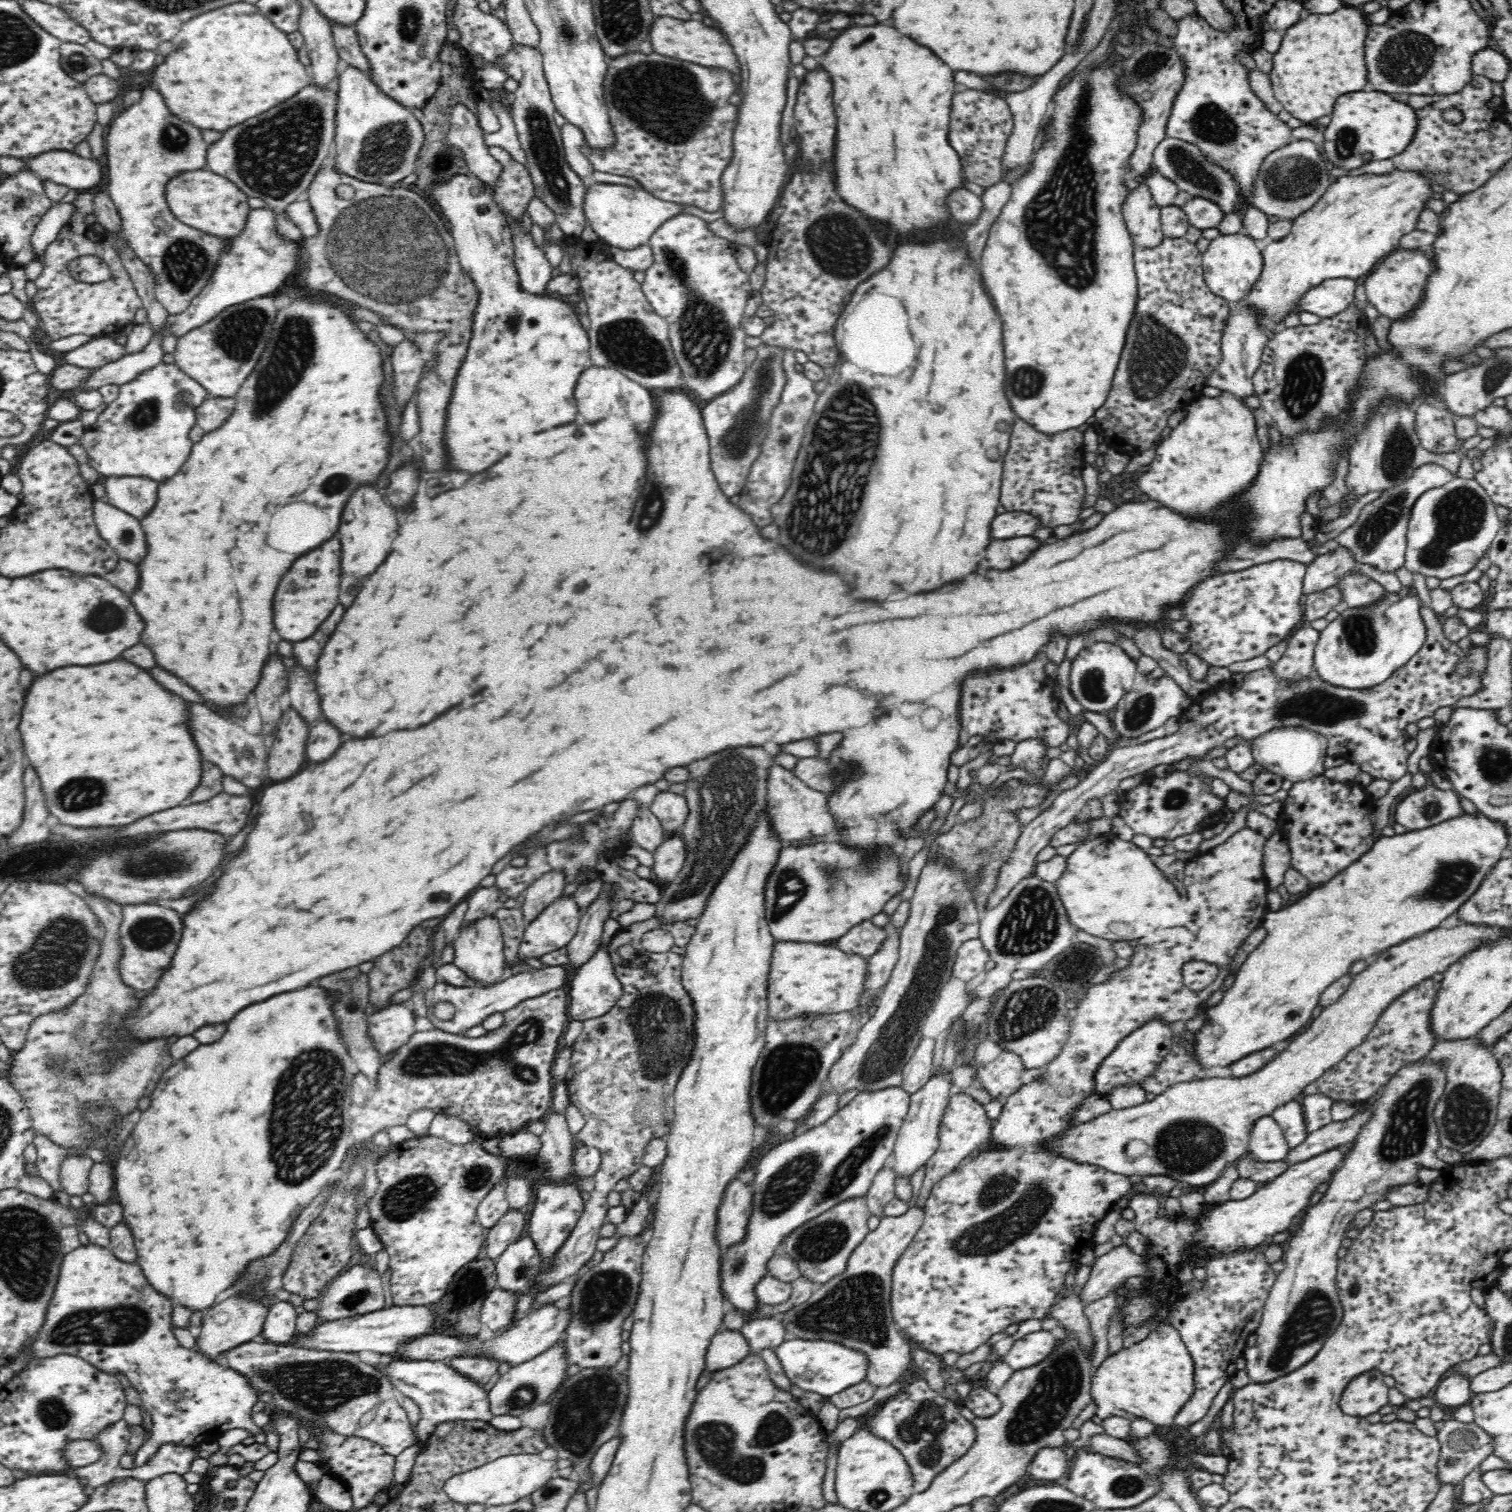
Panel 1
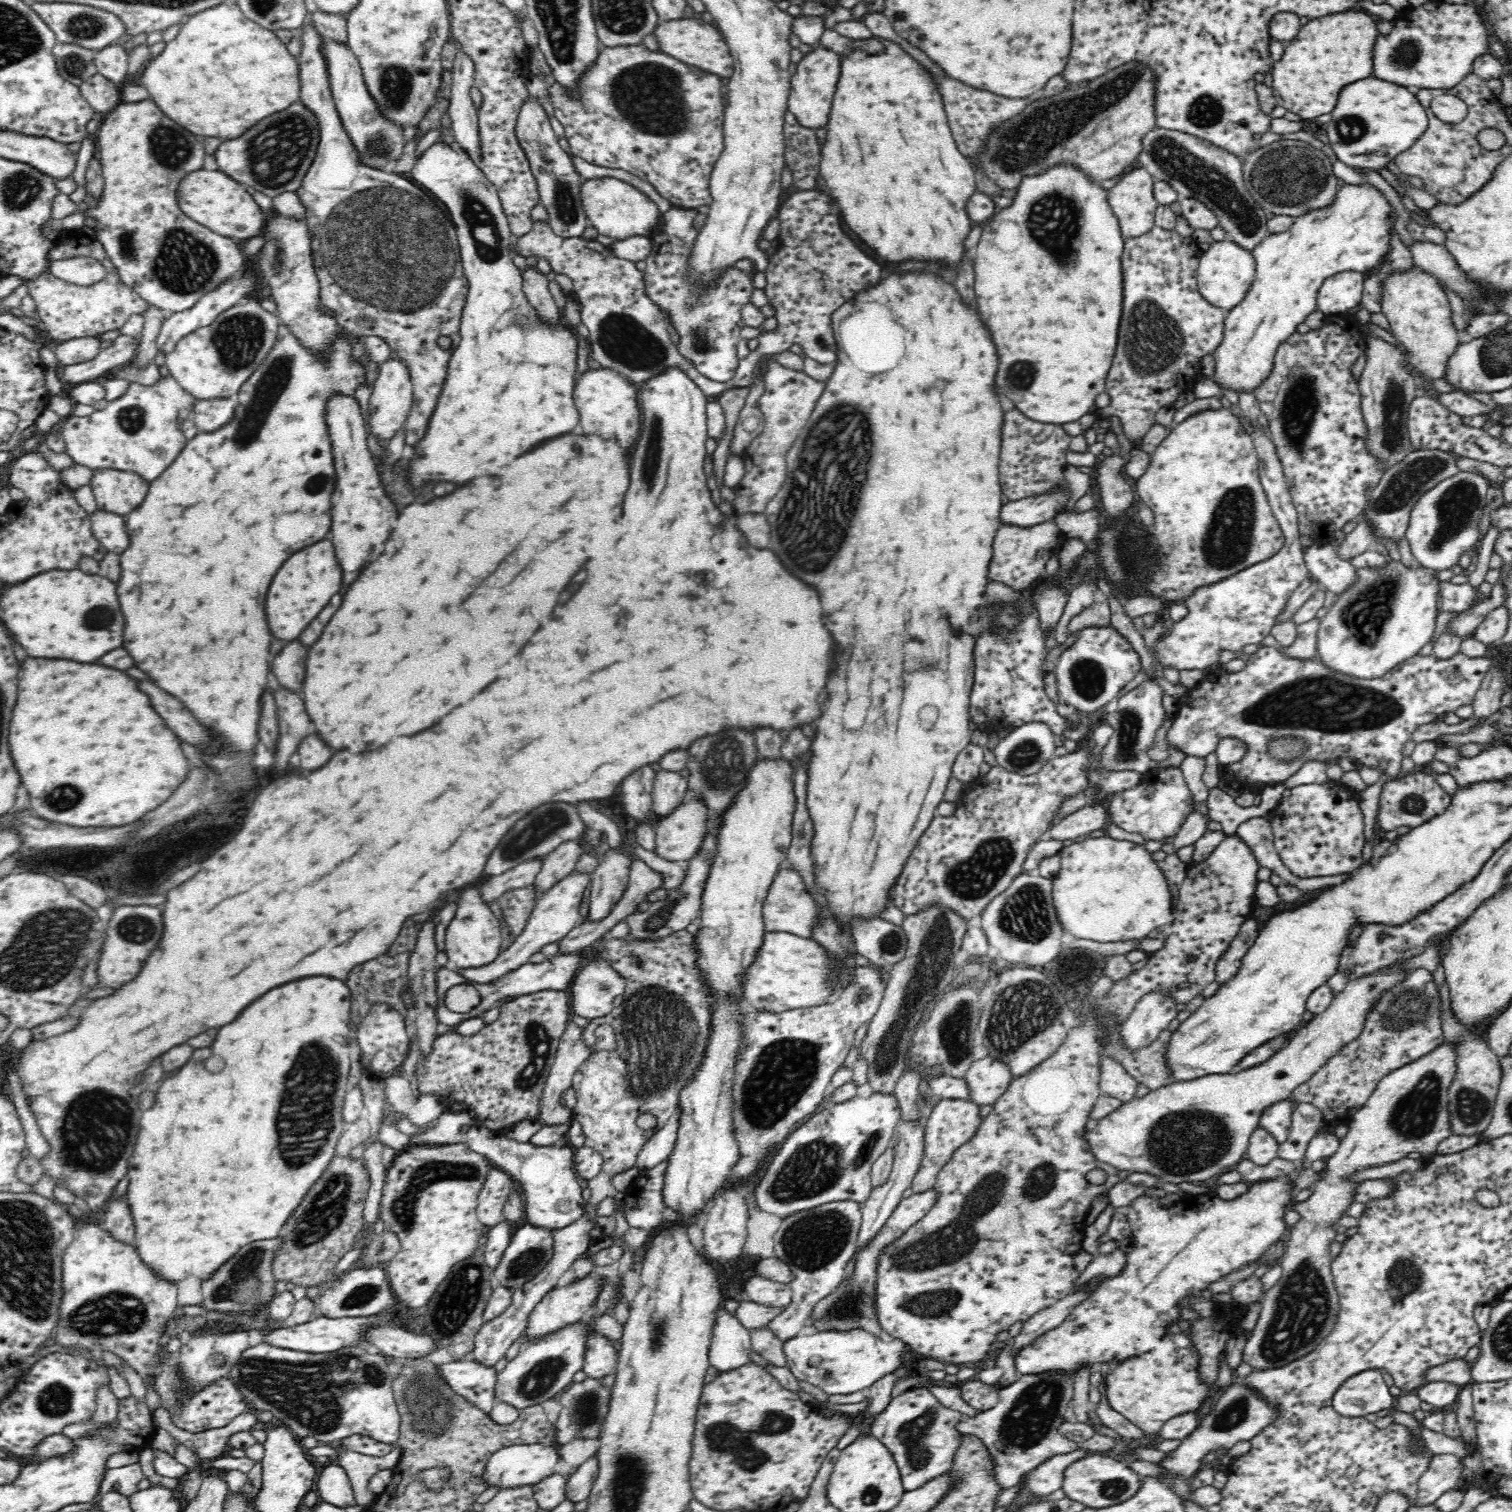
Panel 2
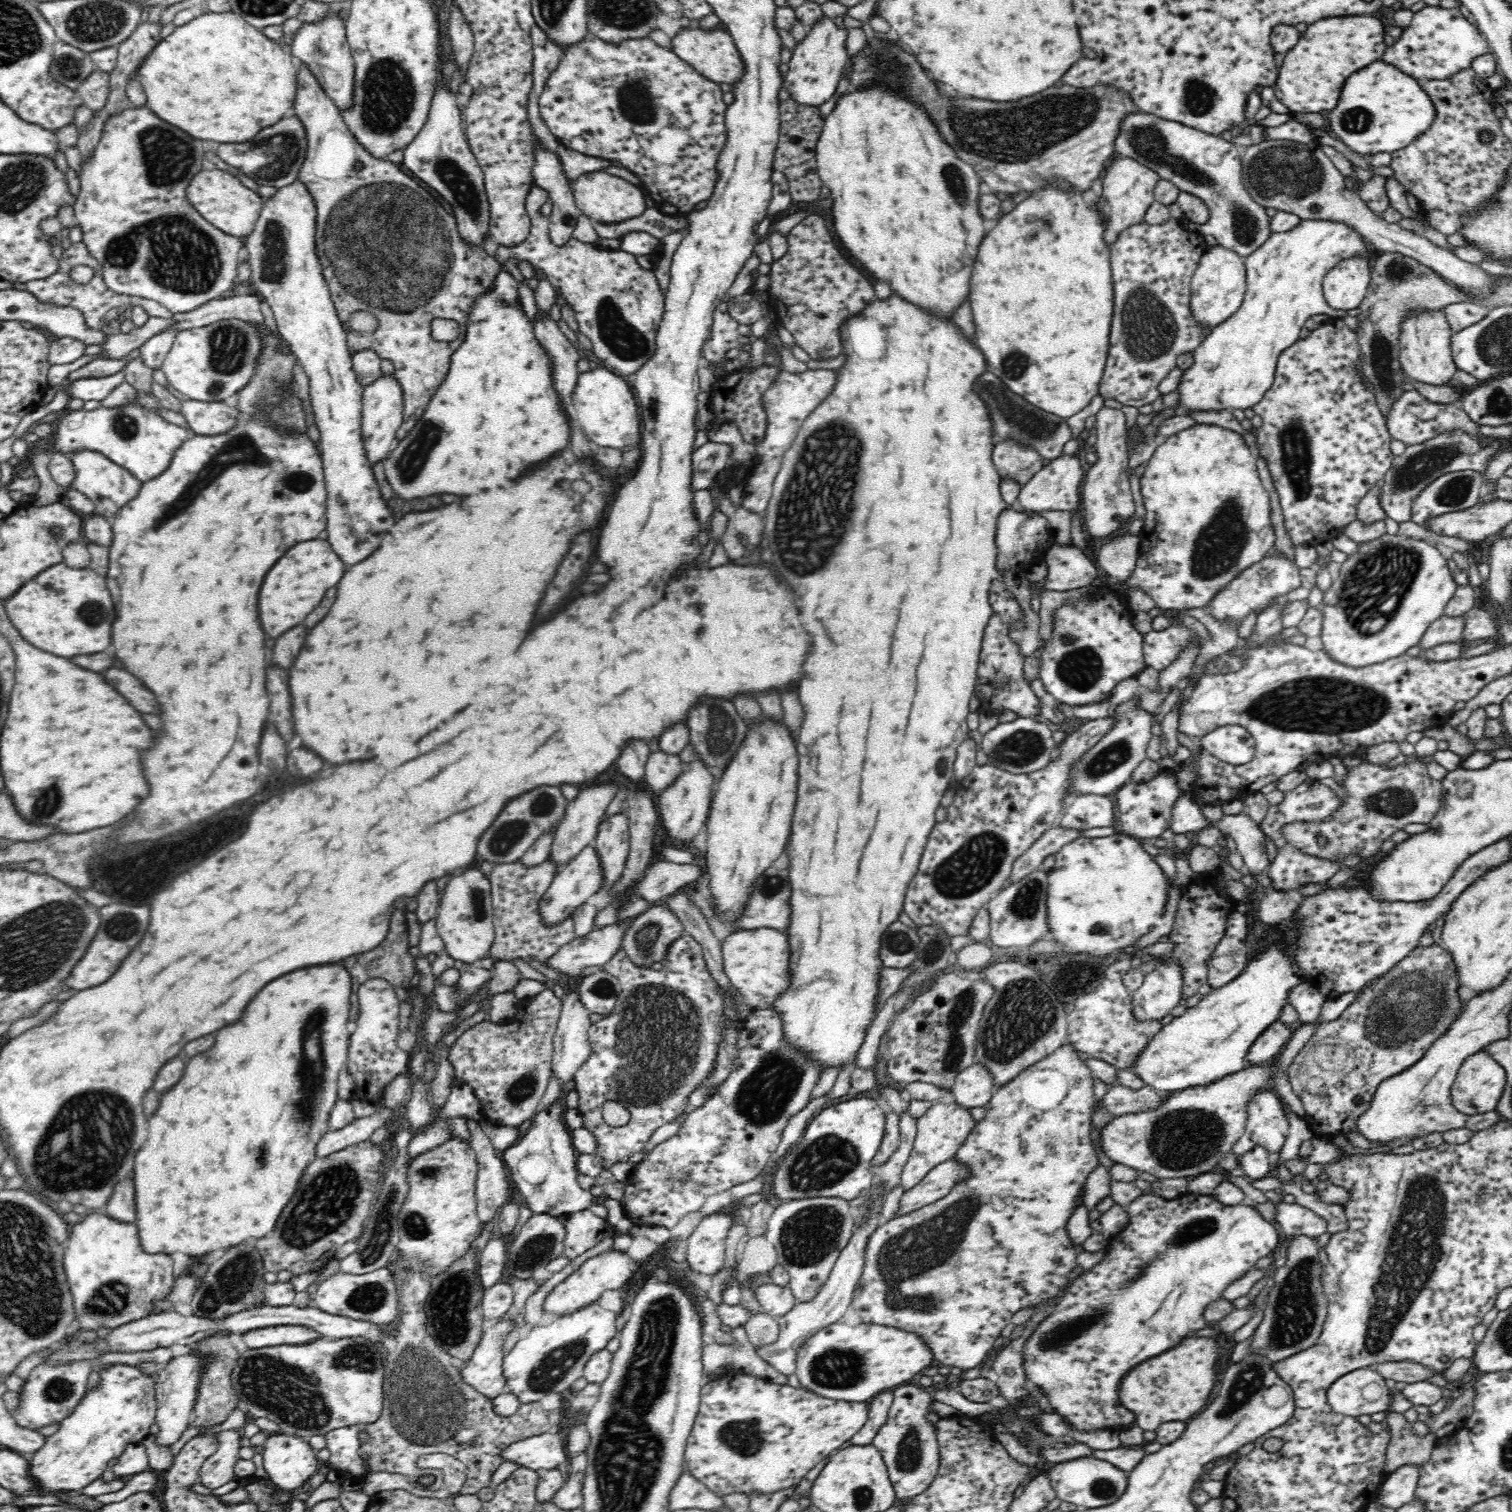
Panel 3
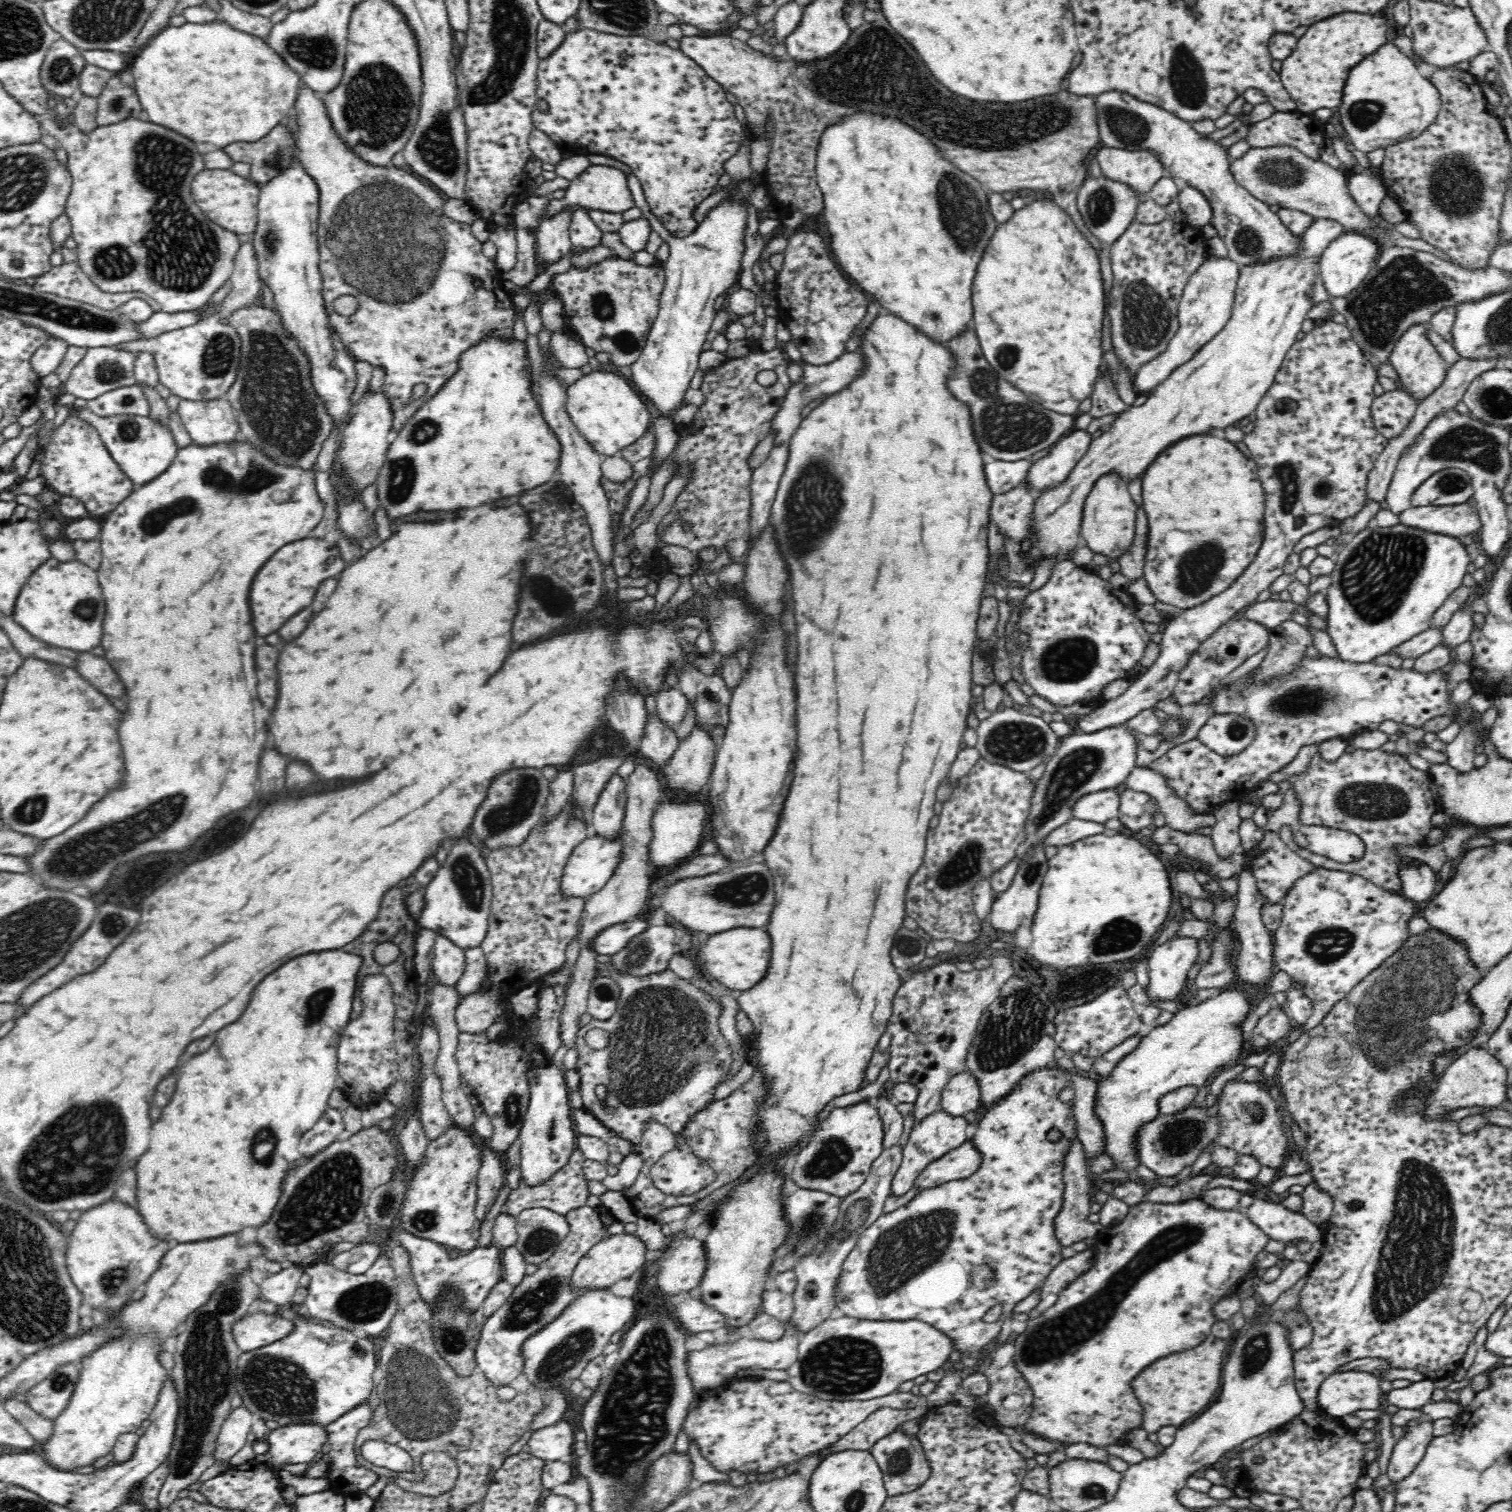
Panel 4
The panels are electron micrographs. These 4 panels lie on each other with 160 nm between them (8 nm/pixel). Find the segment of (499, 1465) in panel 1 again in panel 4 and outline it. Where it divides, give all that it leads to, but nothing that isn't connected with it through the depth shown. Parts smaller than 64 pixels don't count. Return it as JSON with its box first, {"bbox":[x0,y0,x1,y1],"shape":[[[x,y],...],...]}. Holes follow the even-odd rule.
{"bbox":[524,1420,575,1462],"shape":[[[560,1420],[557,1425],[532,1432],[524,1450],[544,1462],[568,1460],[573,1455],[575,1433],[570,1423]]]}

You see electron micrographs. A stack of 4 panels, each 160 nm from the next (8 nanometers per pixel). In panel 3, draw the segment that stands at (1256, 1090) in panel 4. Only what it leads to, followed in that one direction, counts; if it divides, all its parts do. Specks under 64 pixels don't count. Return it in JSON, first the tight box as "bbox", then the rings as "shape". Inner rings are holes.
{"bbox":[1233,1092,1290,1155],"shape":[[[1277,1092],[1256,1093],[1248,1106],[1248,1124],[1244,1136],[1233,1146],[1235,1155],[1247,1154],[1254,1146],[1263,1146],[1270,1153],[1279,1152],[1289,1135],[1290,1124],[1286,1119],[1287,1107]]]}

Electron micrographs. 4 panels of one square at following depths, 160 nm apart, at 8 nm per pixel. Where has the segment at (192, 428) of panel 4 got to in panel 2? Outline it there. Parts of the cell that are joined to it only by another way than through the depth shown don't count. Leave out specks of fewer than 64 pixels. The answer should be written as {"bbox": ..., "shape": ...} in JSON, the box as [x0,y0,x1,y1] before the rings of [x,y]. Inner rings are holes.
{"bbox":[192,398,236,432],"shape":[[[235,398],[197,399],[192,412],[192,420],[198,432],[212,432],[232,420],[236,406]]]}

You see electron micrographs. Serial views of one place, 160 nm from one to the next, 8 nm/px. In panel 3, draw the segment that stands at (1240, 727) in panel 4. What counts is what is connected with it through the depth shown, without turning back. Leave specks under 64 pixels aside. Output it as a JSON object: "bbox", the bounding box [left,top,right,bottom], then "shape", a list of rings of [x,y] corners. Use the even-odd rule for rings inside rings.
{"bbox":[1202,725,1256,764],"shape":[[[1226,725],[1209,732],[1202,740],[1202,747],[1220,761],[1228,764],[1246,764],[1254,759],[1256,744],[1244,728]]]}

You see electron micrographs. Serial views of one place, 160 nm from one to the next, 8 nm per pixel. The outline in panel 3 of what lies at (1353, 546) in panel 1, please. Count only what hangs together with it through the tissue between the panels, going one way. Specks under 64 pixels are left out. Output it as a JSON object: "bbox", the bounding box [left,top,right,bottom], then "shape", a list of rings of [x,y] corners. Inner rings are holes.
{"bbox":[1378,431,1501,524],"shape":[[[1446,431],[1426,442],[1407,446],[1405,452],[1395,457],[1392,461],[1390,470],[1386,472],[1380,484],[1378,501],[1380,507],[1384,509],[1386,517],[1394,522],[1402,524],[1411,520],[1411,508],[1414,499],[1426,488],[1433,480],[1449,472],[1456,471],[1476,471],[1484,475],[1487,464],[1499,452],[1501,442],[1498,439],[1488,440],[1484,444],[1476,441],[1464,431]]]}

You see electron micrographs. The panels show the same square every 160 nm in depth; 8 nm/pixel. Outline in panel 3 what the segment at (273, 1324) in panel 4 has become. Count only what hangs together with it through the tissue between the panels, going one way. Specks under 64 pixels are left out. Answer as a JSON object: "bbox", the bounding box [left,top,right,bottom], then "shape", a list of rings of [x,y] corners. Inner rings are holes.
{"bbox":[243,1325,321,1349],"shape":[[[276,1325],[252,1329],[243,1334],[244,1342],[249,1349],[278,1345],[310,1344],[321,1339],[321,1332],[309,1326]]]}

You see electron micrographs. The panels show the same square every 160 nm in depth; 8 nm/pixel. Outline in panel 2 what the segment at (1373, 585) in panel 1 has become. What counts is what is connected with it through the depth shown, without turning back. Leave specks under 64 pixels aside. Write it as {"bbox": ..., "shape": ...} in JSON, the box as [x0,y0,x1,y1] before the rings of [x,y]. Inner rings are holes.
{"bbox":[1135,406,1359,602],"shape":[[[1223,406],[1200,410],[1176,424],[1150,454],[1150,466],[1136,479],[1135,492],[1154,510],[1156,528],[1152,534],[1158,544],[1160,560],[1140,590],[1164,601],[1178,602],[1188,598],[1198,586],[1214,584],[1258,561],[1268,560],[1285,545],[1285,534],[1258,480],[1254,440],[1238,418]],[[1316,544],[1303,550],[1303,559],[1307,569],[1322,584],[1336,596],[1349,591],[1359,577],[1358,569],[1351,561],[1338,559],[1336,547],[1330,544]]]}

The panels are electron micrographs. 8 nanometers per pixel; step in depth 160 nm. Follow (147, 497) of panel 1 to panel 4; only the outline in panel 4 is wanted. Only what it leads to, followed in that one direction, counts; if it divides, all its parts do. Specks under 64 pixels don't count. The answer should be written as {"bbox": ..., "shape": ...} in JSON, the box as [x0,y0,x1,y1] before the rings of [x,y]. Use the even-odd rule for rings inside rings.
{"bbox":[40,415,137,516],"shape":[[[70,415],[53,432],[52,441],[45,448],[40,470],[47,480],[47,486],[62,497],[73,496],[84,502],[90,516],[112,512],[137,487],[110,456],[96,429],[78,415]]]}

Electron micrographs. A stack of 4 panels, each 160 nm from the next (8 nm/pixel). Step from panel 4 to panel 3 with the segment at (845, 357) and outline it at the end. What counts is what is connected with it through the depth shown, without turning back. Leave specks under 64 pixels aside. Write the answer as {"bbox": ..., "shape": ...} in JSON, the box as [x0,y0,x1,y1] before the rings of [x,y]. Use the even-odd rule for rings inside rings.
{"bbox":[739,367,836,514],"shape":[[[778,367],[774,382],[762,395],[762,408],[766,413],[766,432],[762,440],[755,444],[755,456],[751,459],[745,477],[739,483],[744,492],[742,504],[746,508],[764,514],[772,496],[775,476],[781,469],[783,454],[790,448],[804,420],[834,390],[834,384],[836,384],[836,371],[807,368],[800,374],[794,374],[783,367]]]}

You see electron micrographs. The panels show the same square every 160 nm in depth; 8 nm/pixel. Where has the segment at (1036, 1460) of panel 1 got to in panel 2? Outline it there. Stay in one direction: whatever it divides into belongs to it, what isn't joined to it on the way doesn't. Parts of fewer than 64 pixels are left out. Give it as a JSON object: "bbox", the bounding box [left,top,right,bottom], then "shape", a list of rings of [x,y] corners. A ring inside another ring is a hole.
{"bbox":[1028,1448,1091,1497],"shape":[[[1078,1448],[1074,1452],[1068,1454],[1056,1454],[1050,1456],[1048,1460],[1038,1464],[1034,1470],[1028,1474],[1028,1488],[1036,1494],[1036,1496],[1047,1497],[1054,1490],[1063,1486],[1064,1471],[1073,1462],[1084,1458],[1091,1451]]]}

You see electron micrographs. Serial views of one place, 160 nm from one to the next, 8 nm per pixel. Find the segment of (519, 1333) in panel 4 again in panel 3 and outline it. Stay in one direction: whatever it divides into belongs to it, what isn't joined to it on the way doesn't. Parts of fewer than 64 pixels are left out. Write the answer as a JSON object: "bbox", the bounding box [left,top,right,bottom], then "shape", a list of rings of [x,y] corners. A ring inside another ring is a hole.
{"bbox":[459,1209,616,1400],"shape":[[[590,1209],[575,1212],[563,1221],[566,1232],[564,1254],[570,1261],[594,1248],[605,1234],[612,1236],[616,1232],[616,1228]],[[499,1321],[483,1336],[470,1360],[466,1360],[459,1368],[462,1382],[490,1400],[505,1392],[502,1343],[512,1328],[512,1321]]]}

